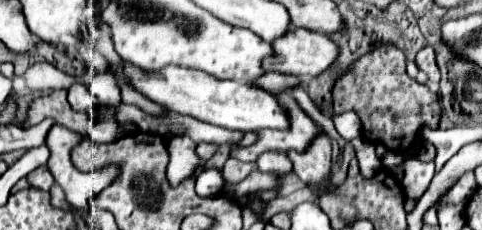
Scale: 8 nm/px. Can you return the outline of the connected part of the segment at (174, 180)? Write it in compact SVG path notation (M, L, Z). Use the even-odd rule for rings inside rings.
M166 137L170 149L170 163L168 163L168 181L170 185L178 185L184 177L192 175L200 167L200 157L194 151L194 141L190 137Z

